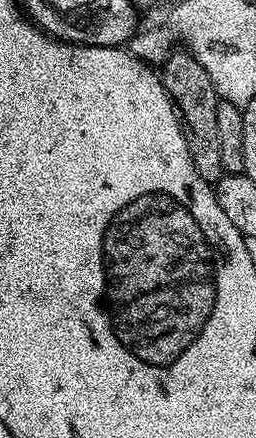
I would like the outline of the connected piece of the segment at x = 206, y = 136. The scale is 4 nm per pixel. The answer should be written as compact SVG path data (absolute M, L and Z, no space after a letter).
M179 49L164 63L164 68L159 68L158 74L162 85L168 90L169 97L172 98L172 105L176 109L176 116L180 118L180 128L186 137L186 149L190 149L190 161L194 161L194 169L198 169L198 173L208 183L215 185L220 180L221 175L225 174L222 165L222 149L218 145L218 105L221 98L216 94L214 89L214 81L210 81L210 76L206 74L206 69L202 69L202 65L198 65L198 61L187 49Z

